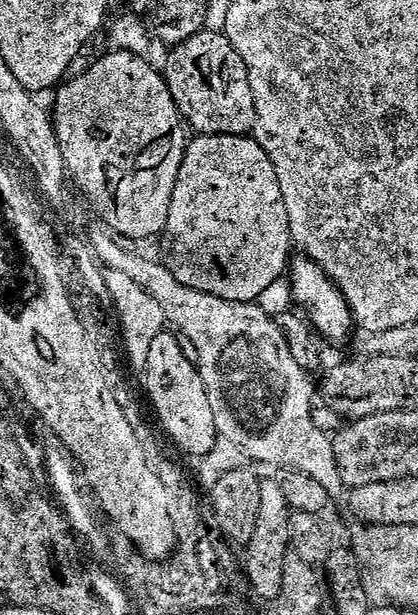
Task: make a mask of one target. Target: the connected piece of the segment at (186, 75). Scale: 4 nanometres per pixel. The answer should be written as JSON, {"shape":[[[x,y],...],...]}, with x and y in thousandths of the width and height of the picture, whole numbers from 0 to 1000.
{"shape":[[[533,50],[476,52],[404,85],[388,122],[443,203],[483,221],[596,220],[612,197],[608,146],[598,146],[589,101]]]}

